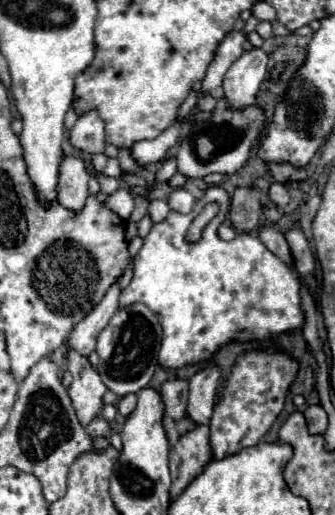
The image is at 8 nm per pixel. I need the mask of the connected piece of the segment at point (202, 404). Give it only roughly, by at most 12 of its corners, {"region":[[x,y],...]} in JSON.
{"region":[[209,364],[189,380],[187,414],[211,420],[219,366]]}

